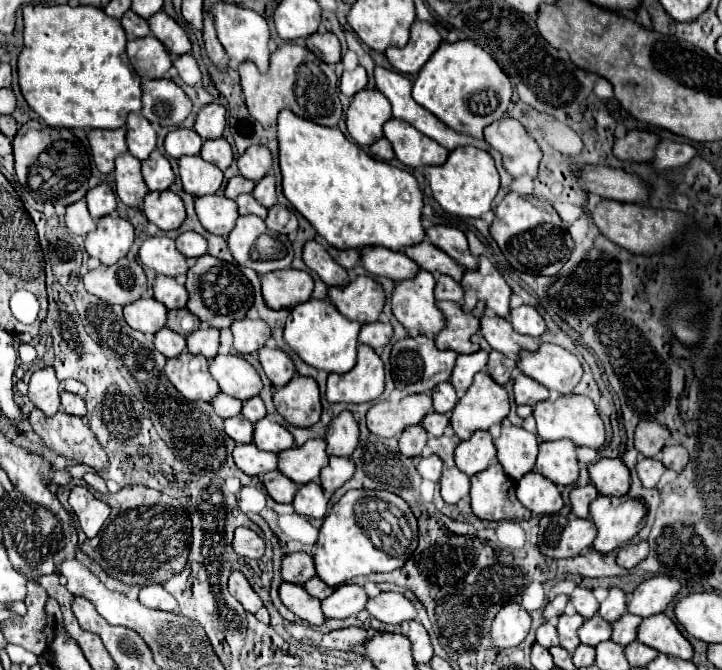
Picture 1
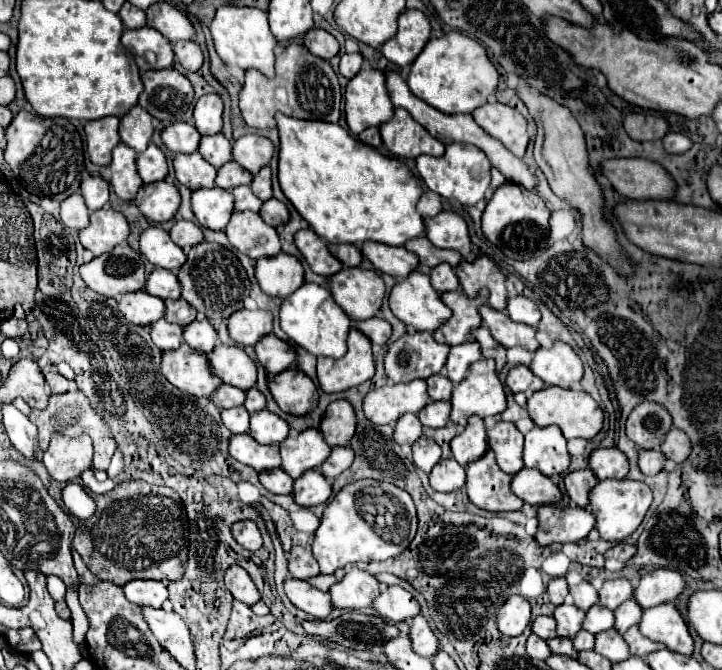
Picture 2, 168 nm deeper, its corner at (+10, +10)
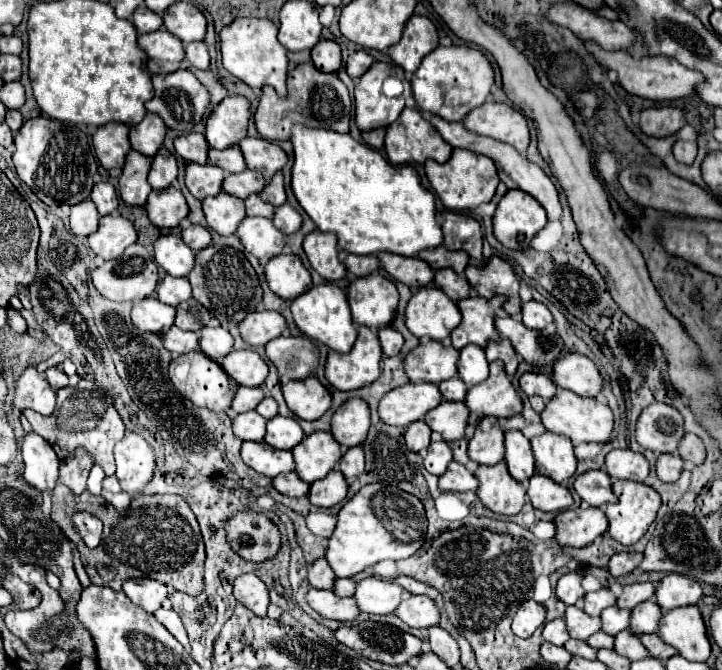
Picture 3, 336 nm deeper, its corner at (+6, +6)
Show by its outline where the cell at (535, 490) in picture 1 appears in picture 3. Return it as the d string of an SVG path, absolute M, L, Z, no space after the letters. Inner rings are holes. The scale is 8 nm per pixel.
M536 473L530 479L528 499L534 505L534 509L540 511L564 511L574 503L566 485L550 481L550 477L540 473Z

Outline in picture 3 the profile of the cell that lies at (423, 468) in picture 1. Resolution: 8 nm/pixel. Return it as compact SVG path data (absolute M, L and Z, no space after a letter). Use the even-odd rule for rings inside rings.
M438 441L438 443L430 443L428 447L428 455L424 459L424 467L432 473L432 475L442 475L448 467L448 463L452 461L452 449L446 441Z

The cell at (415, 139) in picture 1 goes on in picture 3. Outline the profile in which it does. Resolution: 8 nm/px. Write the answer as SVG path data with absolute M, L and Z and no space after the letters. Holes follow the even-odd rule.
M406 107L398 121L394 121L388 129L386 129L386 155L390 159L390 163L394 165L408 165L408 163L424 163L426 159L434 159L438 163L444 163L446 159L450 159L452 155L452 147L436 133L436 127L430 125L422 113L418 109L410 109Z

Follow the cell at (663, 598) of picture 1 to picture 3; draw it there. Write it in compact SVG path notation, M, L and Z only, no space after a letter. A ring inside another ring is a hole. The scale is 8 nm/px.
M678 573L666 575L656 587L656 601L664 611L684 605L696 605L700 599L702 599L700 583Z

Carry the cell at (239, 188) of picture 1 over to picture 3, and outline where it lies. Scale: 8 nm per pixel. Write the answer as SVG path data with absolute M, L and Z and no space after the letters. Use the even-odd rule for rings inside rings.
M242 171L242 173L234 173L234 175L226 175L224 179L224 191L230 195L236 195L240 199L246 199L252 193L262 193L262 189L266 187L266 179L256 173L256 171Z

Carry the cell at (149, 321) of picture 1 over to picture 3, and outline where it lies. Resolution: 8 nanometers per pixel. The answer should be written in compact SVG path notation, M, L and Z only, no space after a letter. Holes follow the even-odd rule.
M156 297L140 299L134 303L132 309L134 325L142 331L158 333L158 335L164 335L174 325L174 317L176 317L176 309L158 301Z

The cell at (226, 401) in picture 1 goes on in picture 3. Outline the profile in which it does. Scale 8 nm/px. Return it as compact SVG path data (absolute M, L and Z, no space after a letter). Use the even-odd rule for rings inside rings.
M238 387L236 397L232 401L232 411L246 413L250 409L256 409L256 405L264 399L262 387Z

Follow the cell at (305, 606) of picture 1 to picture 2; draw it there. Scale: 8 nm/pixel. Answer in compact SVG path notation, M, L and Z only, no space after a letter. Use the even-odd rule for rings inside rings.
M288 577L284 581L284 591L286 591L286 597L292 601L292 605L296 605L298 609L302 609L304 613L316 619L324 619L332 611L330 595L314 589L308 581Z

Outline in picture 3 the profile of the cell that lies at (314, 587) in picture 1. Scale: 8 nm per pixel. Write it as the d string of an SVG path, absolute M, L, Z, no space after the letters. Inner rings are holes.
M354 577L354 579L336 579L334 593L342 595L342 597L352 597L356 583L358 583L358 577Z

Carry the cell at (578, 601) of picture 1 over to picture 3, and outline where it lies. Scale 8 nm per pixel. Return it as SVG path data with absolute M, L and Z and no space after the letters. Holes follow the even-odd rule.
M602 589L602 591L596 591L596 593L586 593L584 597L584 611L592 617L598 617L606 607L614 605L616 603L616 595L610 591L610 589Z

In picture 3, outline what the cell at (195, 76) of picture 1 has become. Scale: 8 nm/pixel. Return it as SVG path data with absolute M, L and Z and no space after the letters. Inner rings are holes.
M194 41L186 45L186 59L196 67L196 69L208 69L210 65L210 55L206 49L204 41Z

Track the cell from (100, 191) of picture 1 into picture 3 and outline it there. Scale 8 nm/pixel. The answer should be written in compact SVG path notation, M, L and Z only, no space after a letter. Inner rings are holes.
M96 183L92 189L90 199L96 203L100 215L110 215L118 209L118 195L110 183Z

